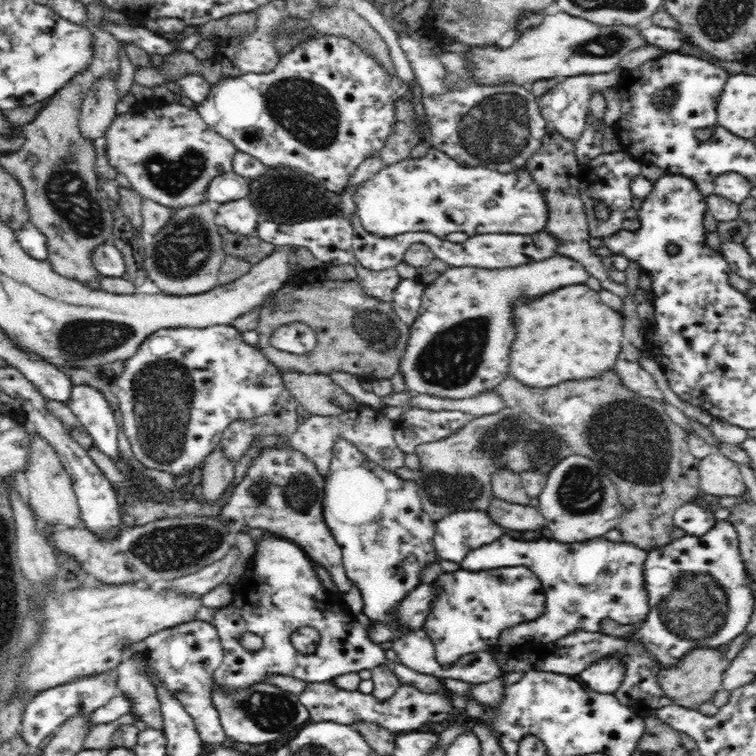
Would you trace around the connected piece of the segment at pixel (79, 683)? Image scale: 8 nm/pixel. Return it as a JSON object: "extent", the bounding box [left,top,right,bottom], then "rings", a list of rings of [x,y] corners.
{"extent":[19,672,118,750],"rings":[[[115,672],[94,674],[88,677],[78,678],[68,684],[48,688],[30,698],[24,707],[19,735],[25,743],[36,750],[46,736],[50,736],[60,724],[76,714],[89,715],[94,709],[108,704],[118,694],[117,677]]]}

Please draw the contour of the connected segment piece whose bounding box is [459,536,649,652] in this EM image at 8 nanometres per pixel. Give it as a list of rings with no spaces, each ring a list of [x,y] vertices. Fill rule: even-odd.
[[[502,536],[478,550],[472,550],[460,568],[470,572],[478,570],[526,567],[542,581],[546,593],[546,608],[540,619],[524,622],[499,636],[495,650],[517,651],[519,647],[557,641],[572,632],[601,633],[600,623],[609,618],[619,625],[640,623],[649,612],[648,595],[644,588],[644,562],[647,552],[628,544],[612,542],[604,537],[580,543],[562,544],[548,540],[514,540]]]

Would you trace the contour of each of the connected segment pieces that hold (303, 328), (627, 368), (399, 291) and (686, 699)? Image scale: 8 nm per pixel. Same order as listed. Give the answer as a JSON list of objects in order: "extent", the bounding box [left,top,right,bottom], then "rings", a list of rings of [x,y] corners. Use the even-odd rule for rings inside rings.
[{"extent":[270,322,317,355],"rings":[[[305,322],[279,326],[270,337],[274,348],[289,354],[308,355],[317,345],[317,332]]]},{"extent":[613,359,664,403],"rings":[[[618,359],[613,369],[619,375],[623,385],[632,389],[638,396],[653,398],[660,403],[664,401],[664,395],[658,389],[656,381],[639,363]]]},{"extent":[391,278,425,327],"rings":[[[417,278],[402,279],[392,296],[391,305],[395,314],[408,327],[419,315],[421,298],[424,296],[425,285]]]},{"extent":[658,647,726,710],"rings":[[[696,647],[695,650],[687,652],[684,658],[675,664],[675,667],[668,667],[666,671],[659,672],[658,685],[660,690],[664,691],[665,698],[672,699],[672,704],[701,710],[704,705],[711,702],[714,694],[722,689],[726,666],[722,652],[712,647]]]}]

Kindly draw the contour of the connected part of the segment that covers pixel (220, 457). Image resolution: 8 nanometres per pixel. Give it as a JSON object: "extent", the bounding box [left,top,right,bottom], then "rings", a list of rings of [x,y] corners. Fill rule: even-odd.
{"extent":[198,445,234,503],"rings":[[[220,445],[206,456],[202,468],[202,484],[198,497],[207,503],[214,503],[230,488],[234,480],[234,465]]]}

